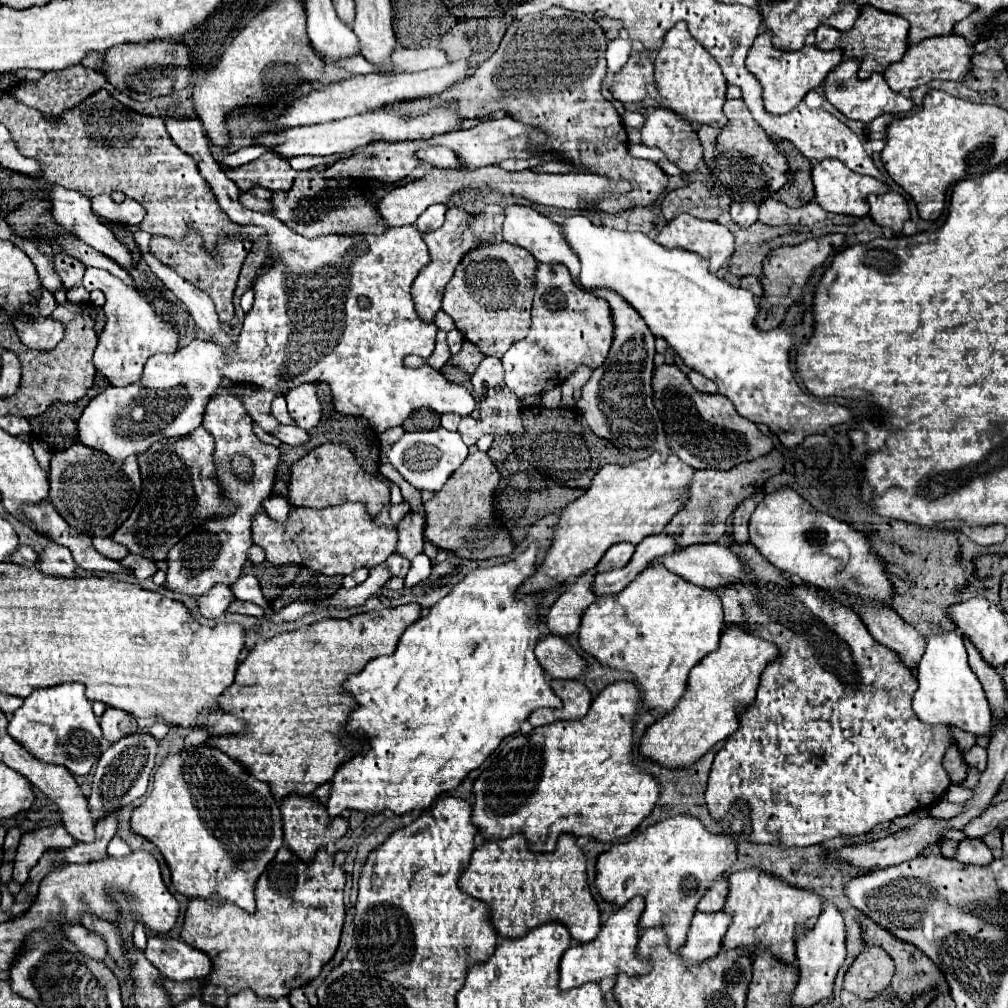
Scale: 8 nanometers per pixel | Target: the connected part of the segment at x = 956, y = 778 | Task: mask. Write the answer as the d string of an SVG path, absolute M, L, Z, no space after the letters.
M956 744L948 750L948 754L946 754L946 758L944 758L944 766L946 766L946 770L950 772L952 784L958 784L960 780L966 778L966 764L964 764L964 760L962 760Z

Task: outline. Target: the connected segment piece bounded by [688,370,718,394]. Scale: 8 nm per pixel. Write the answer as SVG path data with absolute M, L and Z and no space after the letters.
M692 370L692 372L688 374L688 378L690 378L692 386L694 386L698 392L706 392L706 394L716 394L716 392L718 392L716 384L714 384L712 380L704 378L700 372L694 372L694 370Z

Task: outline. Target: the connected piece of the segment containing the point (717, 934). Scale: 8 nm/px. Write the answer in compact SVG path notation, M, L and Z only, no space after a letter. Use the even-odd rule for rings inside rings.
M696 912L688 938L680 948L680 956L686 962L700 962L716 956L722 950L722 938L732 922L732 914L720 912Z

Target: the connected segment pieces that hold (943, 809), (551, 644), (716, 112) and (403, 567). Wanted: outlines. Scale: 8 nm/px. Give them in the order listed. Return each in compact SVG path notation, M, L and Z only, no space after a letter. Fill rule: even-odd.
M943 799L938 800L929 807L929 815L934 818L950 819L963 812L962 804L955 804L945 801Z
M546 634L536 644L536 658L544 666L546 674L552 678L578 678L586 672L588 662L582 658L566 638L556 634Z
M676 22L664 36L664 42L656 54L656 82L658 94L666 100L666 108L684 116L688 122L700 122L722 128L726 116L722 104L726 100L726 80L716 60L690 36L684 22Z
M394 552L394 554L388 556L388 560L386 560L386 568L388 568L390 576L400 576L400 578L404 578L406 572L408 572L408 568L410 568L410 560Z

